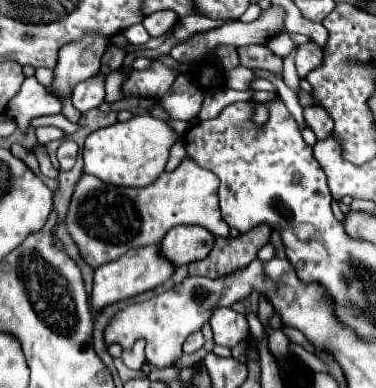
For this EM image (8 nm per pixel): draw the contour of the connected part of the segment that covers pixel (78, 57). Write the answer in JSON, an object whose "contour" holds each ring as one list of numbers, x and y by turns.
{"contour":[[84,36,84,40,60,48,58,64,54,68,54,80,46,90,62,102,62,114,68,120,78,122,80,118,80,112,72,104,74,86,100,70,100,58,108,46,110,38]]}

